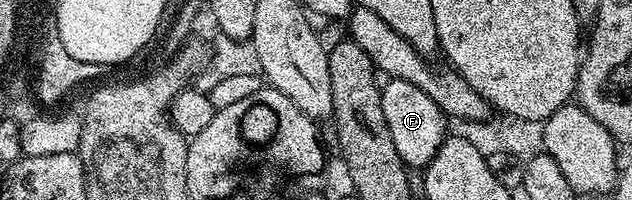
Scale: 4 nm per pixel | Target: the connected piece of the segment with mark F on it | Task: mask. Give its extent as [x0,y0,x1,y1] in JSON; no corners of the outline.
[380,80,445,171]

